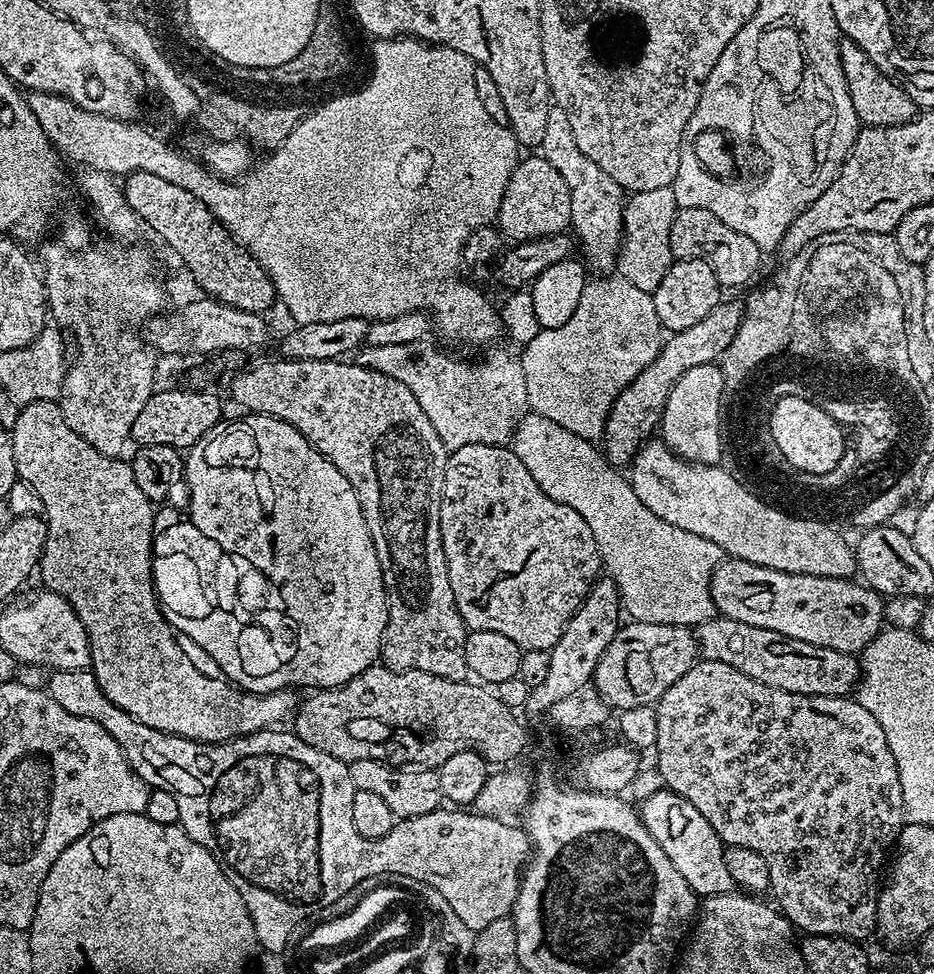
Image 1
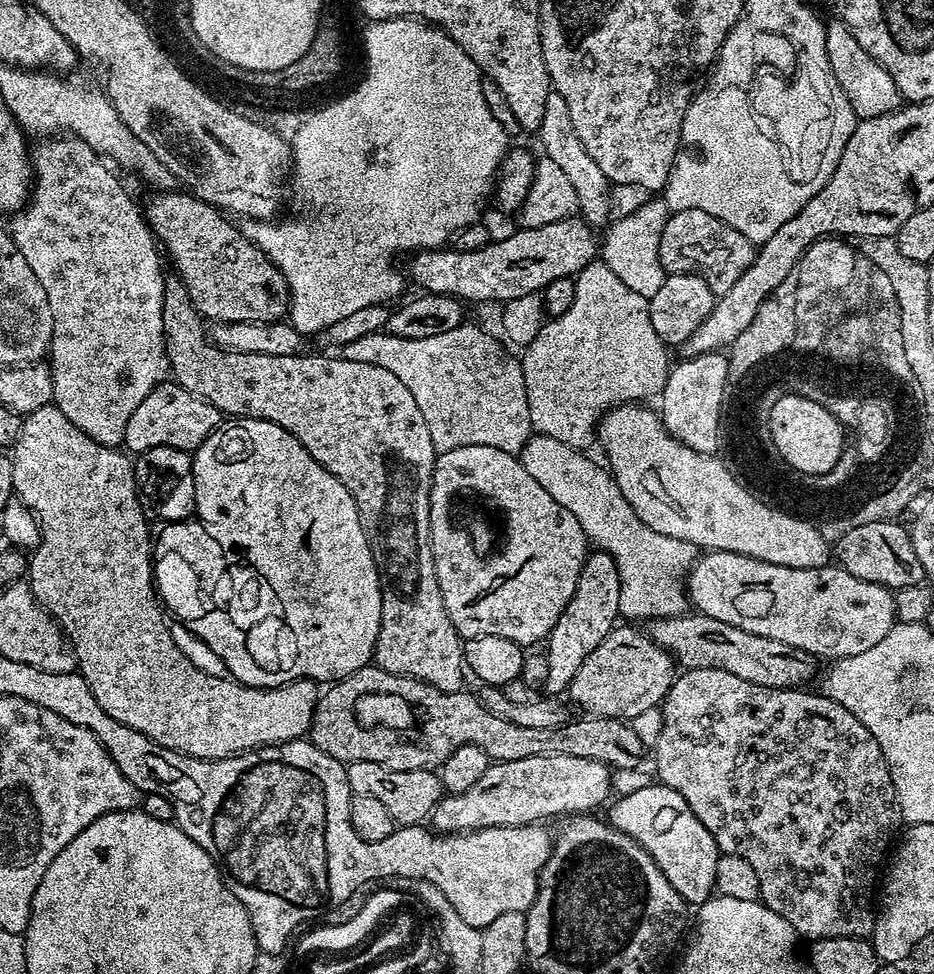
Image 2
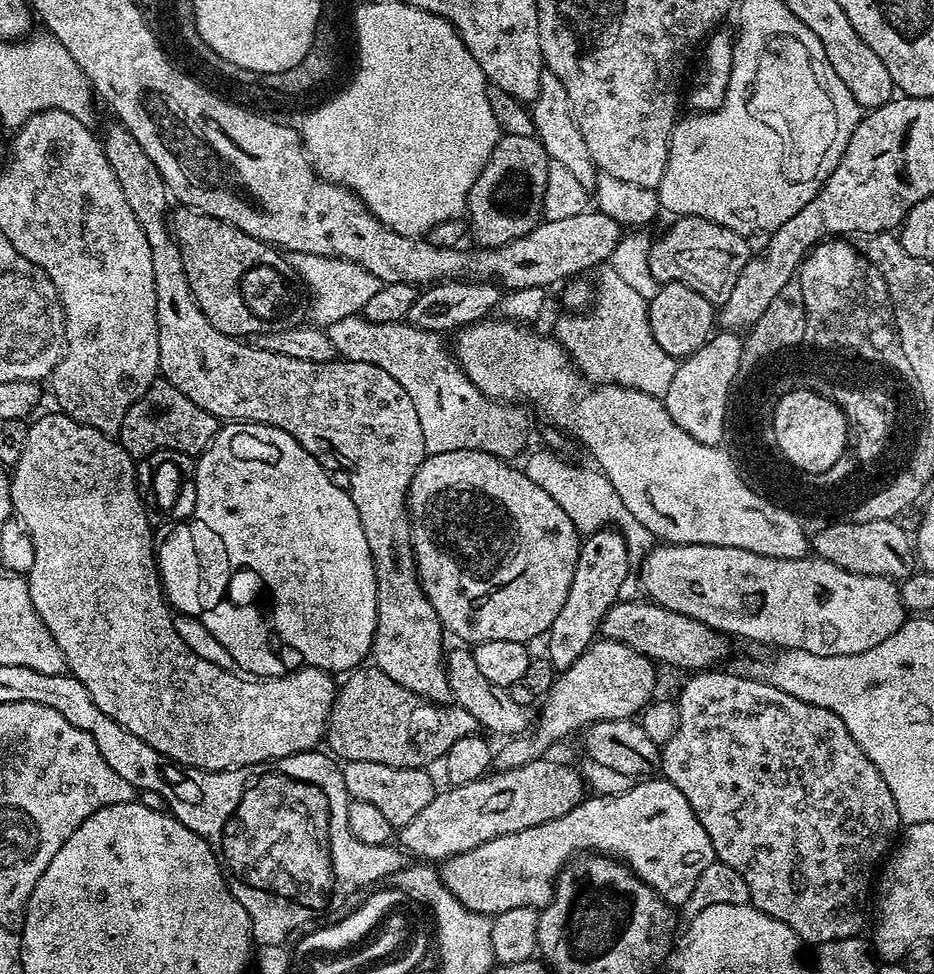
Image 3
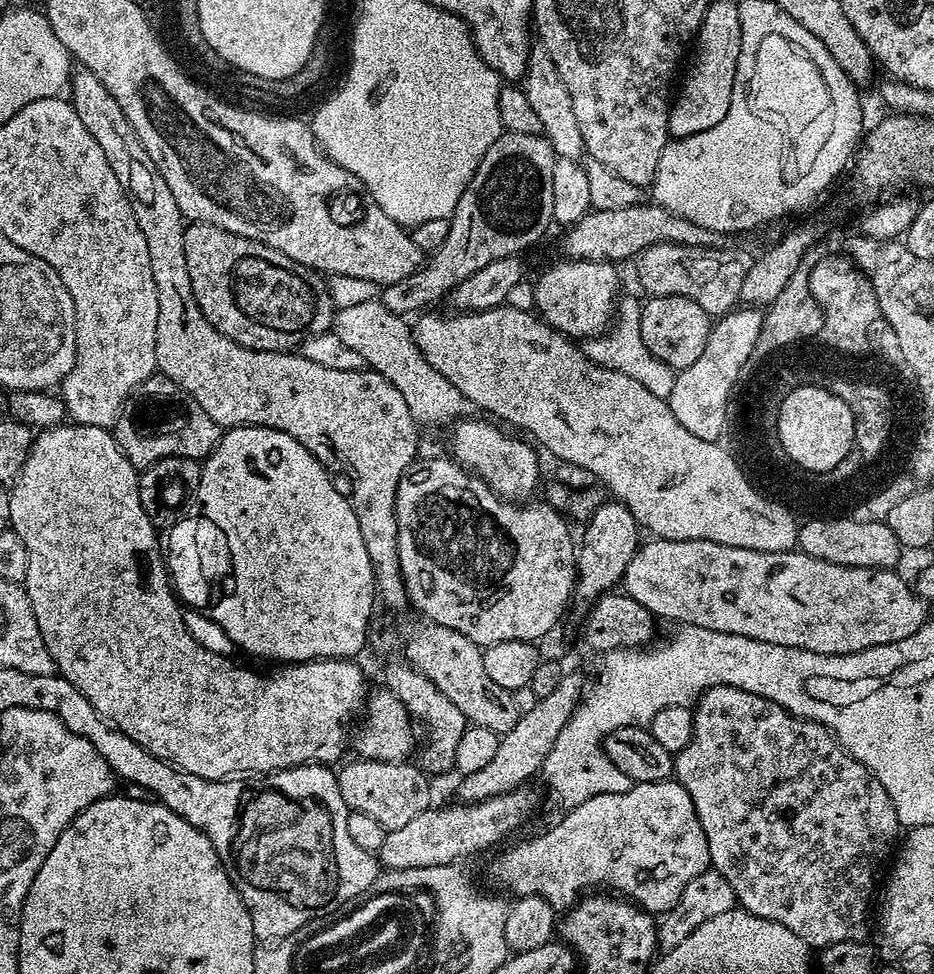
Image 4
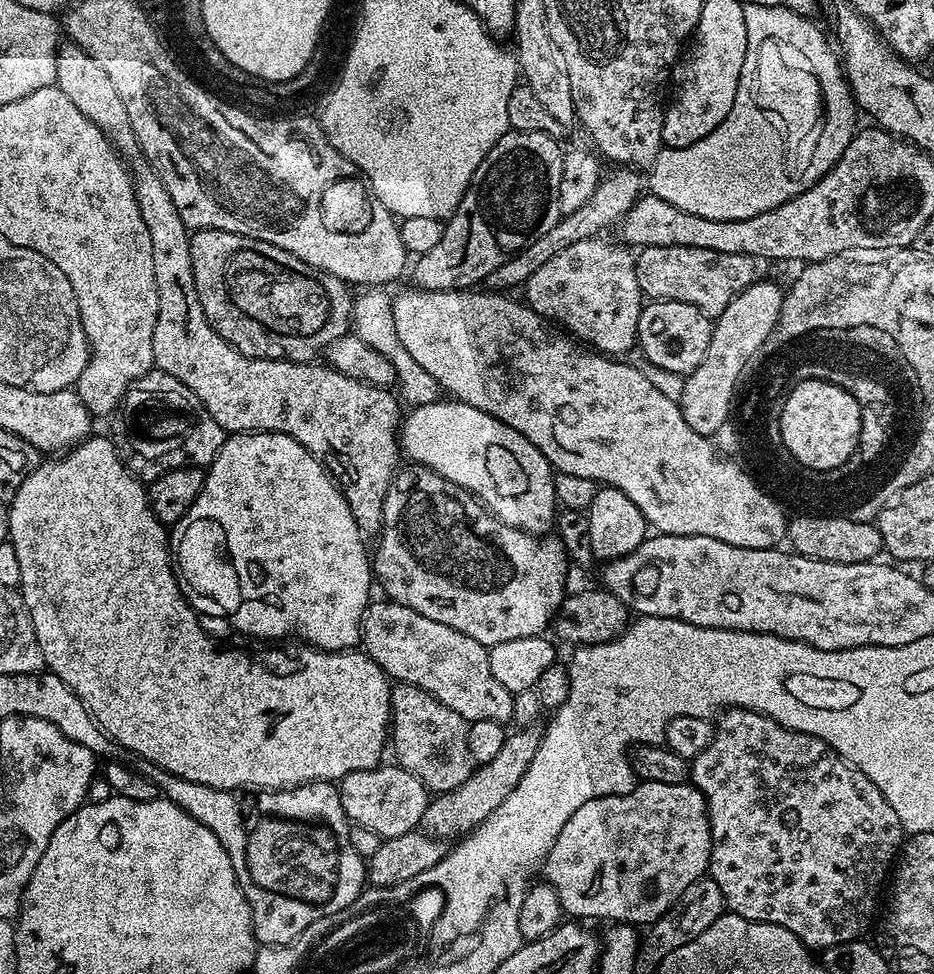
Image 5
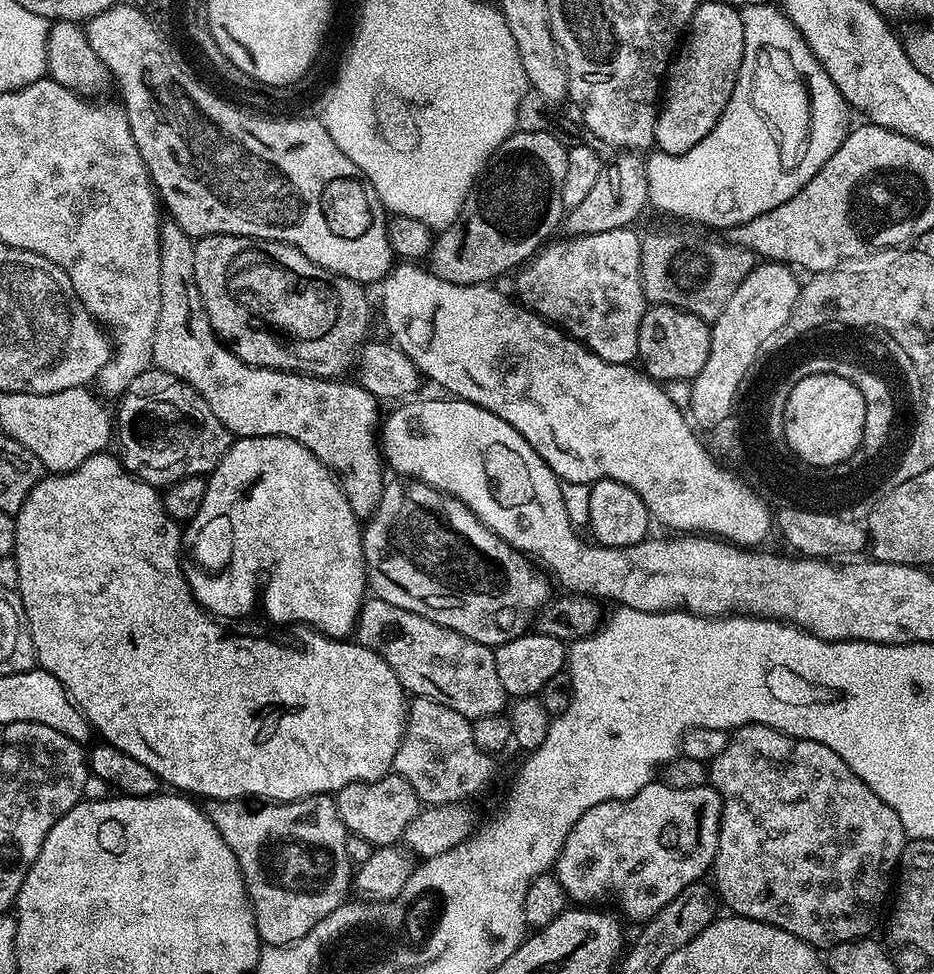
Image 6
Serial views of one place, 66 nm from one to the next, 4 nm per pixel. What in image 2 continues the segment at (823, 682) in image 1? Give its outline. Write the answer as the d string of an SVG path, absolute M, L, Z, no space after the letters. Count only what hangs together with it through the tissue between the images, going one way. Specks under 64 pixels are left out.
M703 614L690 615L653 619L646 628L646 635L667 650L681 669L726 670L730 674L738 674L738 678L746 682L771 688L800 688L807 685L804 684L807 680L817 679L817 657L811 656L806 650L786 646L786 642L778 642L775 638L762 638L762 634L750 634L750 630L730 626L730 622L718 622L718 618Z

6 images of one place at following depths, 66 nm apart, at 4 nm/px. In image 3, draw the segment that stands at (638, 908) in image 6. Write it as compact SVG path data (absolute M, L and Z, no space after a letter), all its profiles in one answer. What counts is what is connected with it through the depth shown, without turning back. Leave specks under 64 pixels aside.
M644 778L633 783L632 788L625 793L616 796L589 795L566 814L562 814L562 818L554 818L514 834L490 838L490 842L482 842L482 846L474 850L466 850L443 861L438 871L441 882L456 895L461 909L491 918L514 906L537 910L547 908L552 901L556 877L577 853L587 850L607 854L627 864L660 895L664 903L673 906L687 905L698 878L702 878L702 870L714 863L710 838L702 822L698 822L690 802L686 802L682 790L663 778Z

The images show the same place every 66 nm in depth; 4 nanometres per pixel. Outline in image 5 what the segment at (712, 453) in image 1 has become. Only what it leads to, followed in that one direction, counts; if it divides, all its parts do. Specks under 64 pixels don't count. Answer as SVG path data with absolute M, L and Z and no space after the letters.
M763 278L757 279L749 288L739 292L720 316L715 317L710 346L706 346L706 358L702 358L700 365L684 377L684 389L678 401L682 418L686 418L690 430L709 438L715 437L719 427L731 415L736 384L755 351L766 342L766 338L770 338L780 317L784 293L783 287L779 288Z

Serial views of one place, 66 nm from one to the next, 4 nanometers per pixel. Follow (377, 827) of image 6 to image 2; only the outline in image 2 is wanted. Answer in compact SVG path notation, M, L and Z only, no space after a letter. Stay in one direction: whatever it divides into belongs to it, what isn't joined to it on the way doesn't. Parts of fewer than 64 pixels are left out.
M354 762L347 765L348 784L352 787L353 796L366 794L377 802L382 802L390 813L390 818L396 820L397 825L423 825L436 809L436 804L445 795L444 787L439 775L433 769L422 770L390 770L378 762Z

